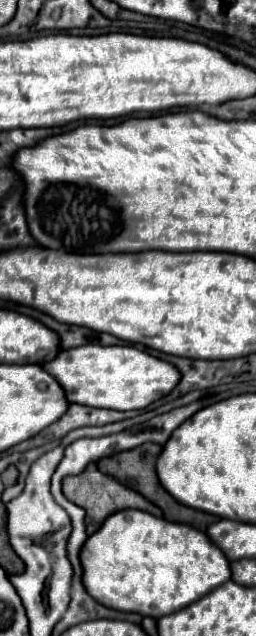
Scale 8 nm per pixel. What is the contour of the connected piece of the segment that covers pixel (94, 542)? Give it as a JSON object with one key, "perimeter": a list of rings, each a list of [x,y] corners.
{"perimeter":[[[120,510],[108,516],[104,524],[86,540],[80,562],[84,570],[82,584],[98,604],[114,610],[138,612],[150,618],[160,618],[186,608],[230,578],[230,562],[224,560],[220,548],[216,548],[204,532],[196,530],[194,526],[168,522],[140,510]]]}

